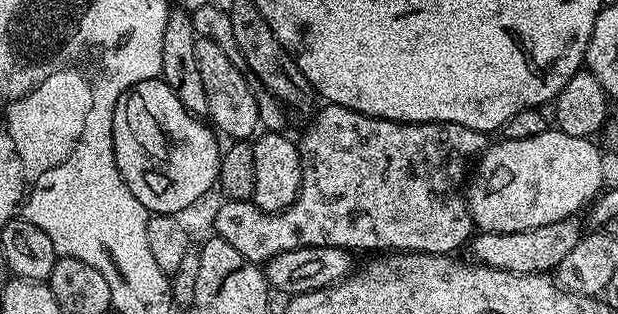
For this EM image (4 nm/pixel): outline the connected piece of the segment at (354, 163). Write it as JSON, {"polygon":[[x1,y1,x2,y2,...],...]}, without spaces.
{"polygon":[[326,104,323,107,323,110,315,116,314,123,307,128,306,135,300,138,298,142,298,150,302,153,302,183,294,203,288,208,273,214,272,212,264,212,253,200,249,202,223,200,216,215,214,234,217,237,228,240,228,244,232,244,232,248,236,248,236,252,240,252,240,256,244,256,250,262,259,264,271,262,276,256,280,256,280,252,292,252,292,248,331,246,332,248,340,248,351,252,374,250,370,252,453,255,458,252,454,250,460,249,462,245,463,249,471,241,476,227,470,215,470,210,466,206,464,183,467,181,468,171,471,169,472,163,487,148,488,139,486,139,487,135,483,131,464,128,464,124,448,124,447,122,393,122,383,118,373,118,343,106]]}

